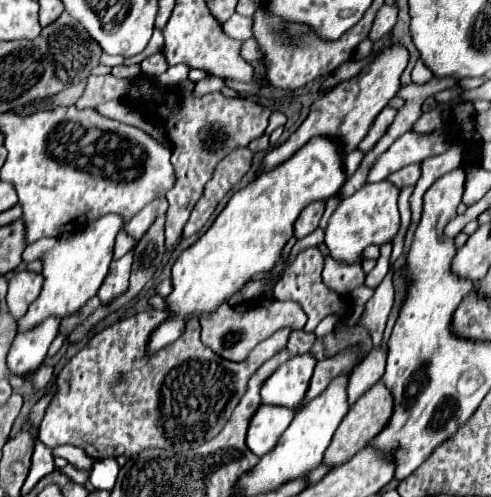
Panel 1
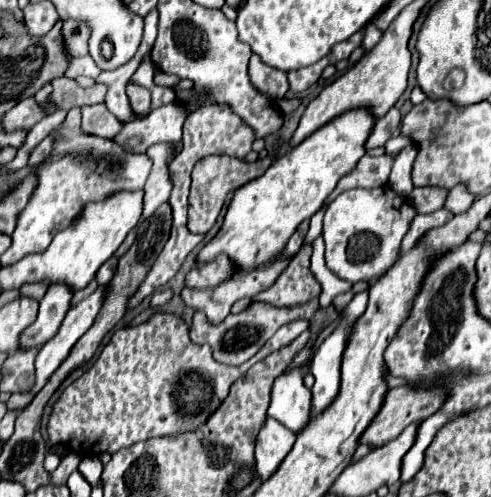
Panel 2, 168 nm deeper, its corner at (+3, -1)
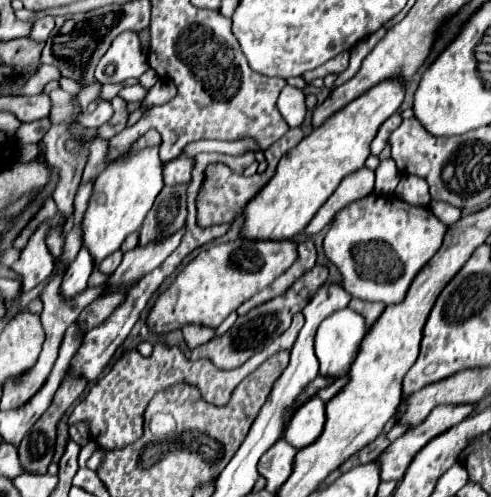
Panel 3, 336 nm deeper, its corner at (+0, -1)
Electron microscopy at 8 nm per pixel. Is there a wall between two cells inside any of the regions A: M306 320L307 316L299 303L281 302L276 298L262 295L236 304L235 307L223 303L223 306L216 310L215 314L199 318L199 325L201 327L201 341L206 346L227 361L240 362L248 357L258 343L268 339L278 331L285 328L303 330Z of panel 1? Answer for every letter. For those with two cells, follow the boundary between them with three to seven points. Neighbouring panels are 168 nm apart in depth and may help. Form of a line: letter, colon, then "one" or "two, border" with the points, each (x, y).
A: one

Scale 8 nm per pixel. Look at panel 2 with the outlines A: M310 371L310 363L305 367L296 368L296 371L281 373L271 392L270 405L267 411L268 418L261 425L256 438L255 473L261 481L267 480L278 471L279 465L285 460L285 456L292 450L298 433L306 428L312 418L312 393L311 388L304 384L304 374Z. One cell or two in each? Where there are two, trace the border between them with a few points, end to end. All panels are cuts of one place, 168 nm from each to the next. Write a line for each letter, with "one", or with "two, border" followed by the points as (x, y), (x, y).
A: two, border (268, 417), (273, 417), (296, 435)

